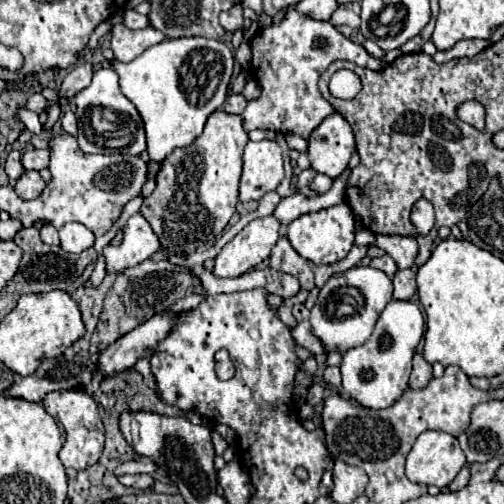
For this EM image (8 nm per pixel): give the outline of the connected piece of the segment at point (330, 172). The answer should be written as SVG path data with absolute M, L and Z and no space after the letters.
M328 116L308 138L308 158L316 172L330 178L342 174L348 166L352 152L356 150L352 126L340 116Z

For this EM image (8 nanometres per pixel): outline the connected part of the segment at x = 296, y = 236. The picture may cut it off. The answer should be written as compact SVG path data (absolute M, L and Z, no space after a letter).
M348 204L332 206L328 210L304 214L288 224L286 236L292 248L312 264L334 264L346 258L354 244L354 214Z

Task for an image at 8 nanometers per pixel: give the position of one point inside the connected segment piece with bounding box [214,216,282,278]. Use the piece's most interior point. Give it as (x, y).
(251, 246)

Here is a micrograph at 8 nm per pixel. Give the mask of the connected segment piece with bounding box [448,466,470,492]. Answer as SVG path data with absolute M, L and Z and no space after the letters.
M464 466L462 470L460 470L460 474L452 480L452 484L448 486L452 492L456 492L456 490L460 490L460 488L464 488L464 486L468 486L468 482L470 482L470 470L468 470L468 466Z

